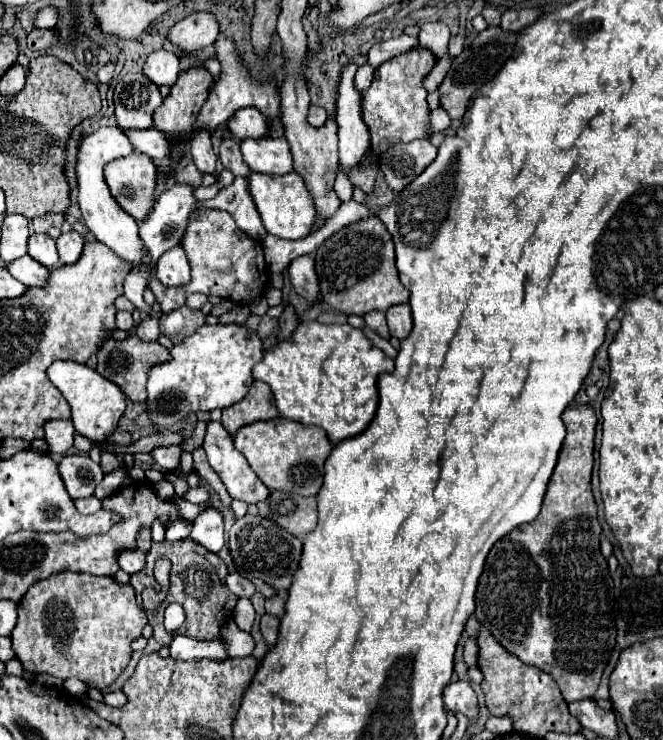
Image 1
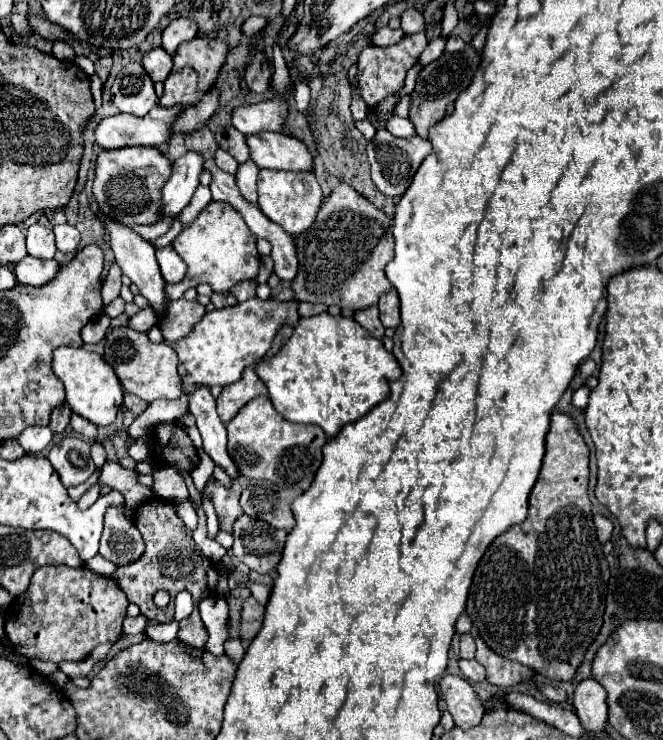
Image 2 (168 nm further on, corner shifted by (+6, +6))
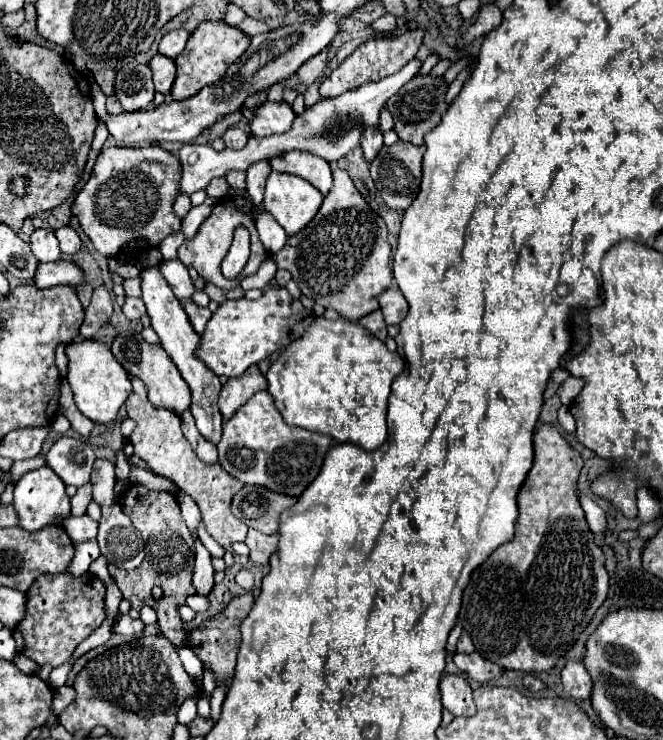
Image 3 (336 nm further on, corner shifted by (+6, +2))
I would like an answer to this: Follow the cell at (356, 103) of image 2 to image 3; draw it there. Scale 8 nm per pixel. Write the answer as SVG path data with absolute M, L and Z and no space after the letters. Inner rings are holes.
M368 127L368 129L364 129L364 135L362 135L362 149L364 149L364 157L368 159L368 161L372 161L376 155L378 155L378 151L380 151L380 147L384 145L384 139L382 139L382 131L378 129L378 127Z

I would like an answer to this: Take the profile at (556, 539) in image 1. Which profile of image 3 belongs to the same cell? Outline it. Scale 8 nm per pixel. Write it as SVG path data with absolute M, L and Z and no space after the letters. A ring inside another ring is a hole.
M542 423L542 425L536 427L536 433L534 433L534 467L530 469L530 473L528 473L528 477L526 477L526 481L524 481L520 493L518 493L520 517L518 517L518 521L516 521L516 537L514 537L512 541L500 545L500 547L482 563L482 565L472 573L470 583L468 583L468 587L464 589L464 599L462 599L462 609L460 609L460 625L462 625L464 631L472 637L472 641L474 641L474 645L476 645L476 651L478 651L480 655L482 655L484 659L492 661L492 663L498 663L498 665L504 667L504 669L514 669L514 671L524 671L524 673L536 673L536 671L540 673L540 671L550 671L550 669L554 669L556 661L558 661L560 657L564 657L564 655L572 649L572 645L576 643L576 639L580 637L580 633L588 627L588 623L592 621L594 613L598 611L598 607L604 603L604 599L606 599L606 595L608 595L608 579L610 579L610 577L608 577L608 571L606 571L606 559L604 559L602 549L600 549L600 547L596 545L596 541L594 541L594 535L596 535L598 539L604 537L608 523L606 523L604 511L596 505L594 499L584 497L584 495L580 495L580 499L578 499L578 495L576 495L576 485L578 485L578 477L580 477L582 467L584 467L584 461L582 461L580 453L560 435L560 431L558 431L554 425Z

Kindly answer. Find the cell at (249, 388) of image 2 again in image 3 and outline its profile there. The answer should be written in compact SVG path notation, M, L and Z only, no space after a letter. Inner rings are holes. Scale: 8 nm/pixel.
M256 365L248 367L248 371L242 377L228 379L218 399L218 407L224 421L228 421L254 393L264 391L264 389L266 389L266 377L260 373Z

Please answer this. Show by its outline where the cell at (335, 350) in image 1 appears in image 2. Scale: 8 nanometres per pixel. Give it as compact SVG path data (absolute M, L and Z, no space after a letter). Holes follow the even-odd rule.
M320 313L314 317L302 317L284 347L272 359L256 363L256 373L266 383L268 397L284 419L292 423L318 425L326 431L328 437L336 437L344 425L364 417L372 407L388 399L388 383L396 381L402 375L402 369L396 357L384 349L384 343L380 339L374 339L354 319Z

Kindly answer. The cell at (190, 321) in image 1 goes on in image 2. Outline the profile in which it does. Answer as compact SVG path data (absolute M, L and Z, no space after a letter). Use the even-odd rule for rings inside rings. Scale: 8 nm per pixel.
M176 299L168 303L166 315L160 321L160 329L166 337L168 343L176 343L184 339L192 327L204 317L206 309L198 301L186 301L186 299Z

